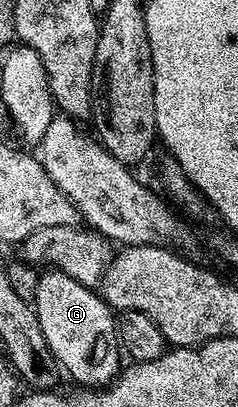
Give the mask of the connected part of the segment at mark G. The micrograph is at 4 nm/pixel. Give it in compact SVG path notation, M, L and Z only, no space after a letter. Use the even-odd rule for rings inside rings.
M48 270L38 282L34 307L46 346L50 346L57 364L77 380L77 385L95 390L115 381L122 371L118 320L99 291L82 286L70 274Z

